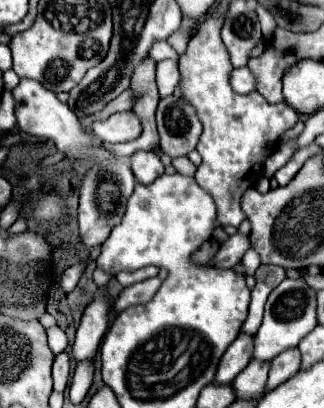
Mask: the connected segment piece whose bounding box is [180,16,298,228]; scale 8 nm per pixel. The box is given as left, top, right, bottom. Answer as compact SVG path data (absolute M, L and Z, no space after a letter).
M224 16L204 20L194 36L190 38L186 54L180 56L180 88L182 96L198 110L198 116L204 124L204 132L198 142L198 152L202 156L202 164L196 172L196 182L202 186L216 202L218 208L218 226L240 226L246 218L240 208L240 198L262 176L264 160L272 154L272 150L280 144L282 134L298 122L296 110L288 104L270 104L258 92L248 96L240 96L230 88L230 56L220 40Z

